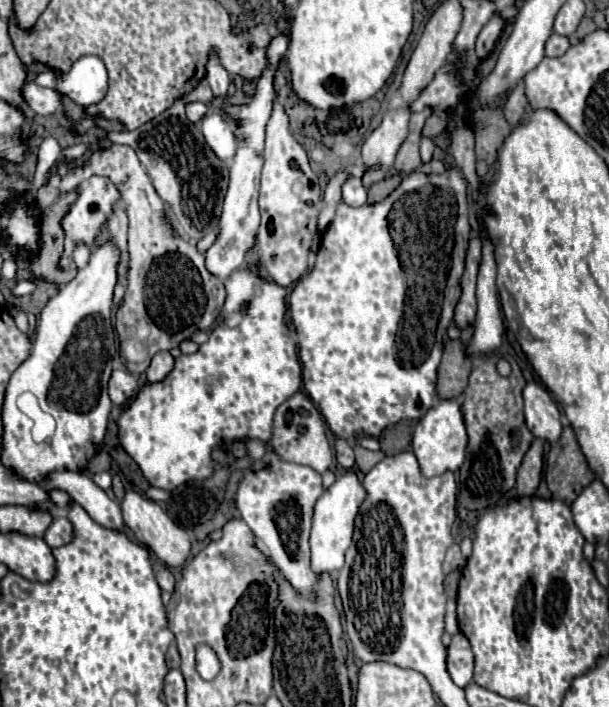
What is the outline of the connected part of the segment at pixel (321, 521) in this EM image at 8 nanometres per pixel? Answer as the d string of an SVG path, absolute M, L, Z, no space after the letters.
M348 470L346 474L338 476L338 480L324 490L324 494L318 498L314 508L314 520L312 520L312 534L310 534L310 548L312 548L312 570L316 574L320 572L334 572L342 568L344 554L352 542L354 532L354 518L358 514L360 504L366 500L366 488L362 486L362 480L354 470Z

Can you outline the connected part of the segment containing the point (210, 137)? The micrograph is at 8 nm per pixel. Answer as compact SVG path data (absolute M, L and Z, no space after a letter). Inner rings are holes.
M210 110L202 118L202 134L206 138L206 144L216 152L218 158L234 156L236 140L234 140L232 126L226 122L226 118L218 110Z

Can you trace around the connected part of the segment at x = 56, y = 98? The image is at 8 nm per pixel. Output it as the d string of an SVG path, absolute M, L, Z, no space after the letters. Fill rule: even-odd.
M28 82L24 86L24 100L40 116L50 116L62 108L62 96L58 90L44 88L34 82Z

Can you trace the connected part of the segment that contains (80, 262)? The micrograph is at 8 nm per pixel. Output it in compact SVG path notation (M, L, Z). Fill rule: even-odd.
M78 242L78 246L74 246L74 250L72 250L72 260L74 260L74 264L76 264L78 268L86 266L88 256L90 256L90 250L88 250L82 242Z

